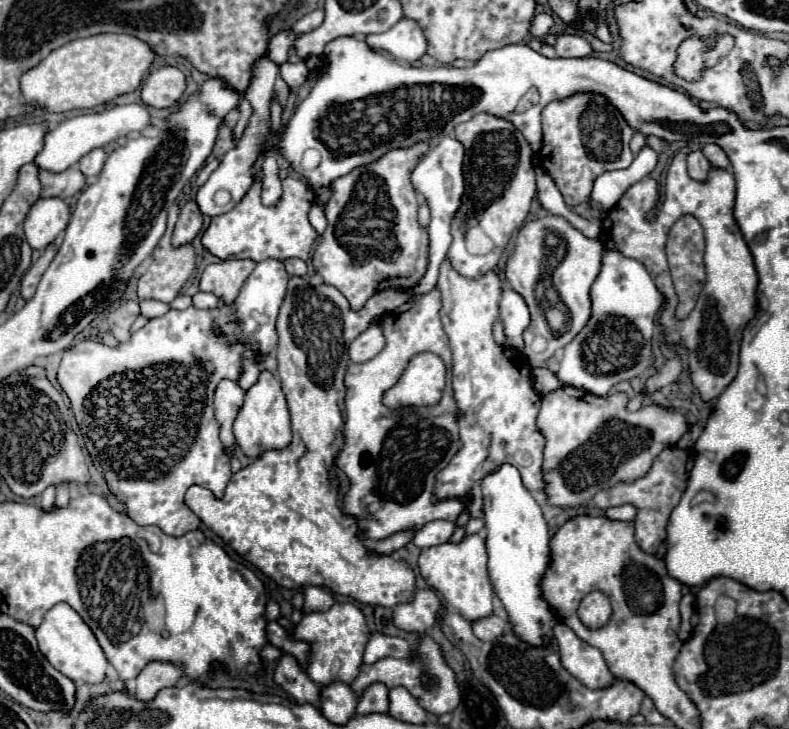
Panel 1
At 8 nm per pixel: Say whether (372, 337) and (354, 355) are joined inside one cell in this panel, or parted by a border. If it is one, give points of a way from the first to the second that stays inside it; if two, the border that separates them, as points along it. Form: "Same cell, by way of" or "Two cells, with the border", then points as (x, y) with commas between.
Same cell, by way of (366, 354)

